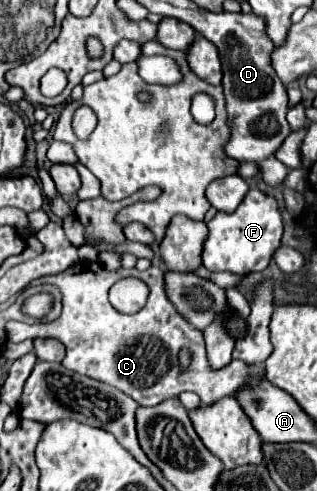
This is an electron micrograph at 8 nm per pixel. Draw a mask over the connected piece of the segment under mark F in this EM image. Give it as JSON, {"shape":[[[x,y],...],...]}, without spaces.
{"shape":[[[249,190],[235,212],[217,212],[217,216],[207,222],[207,228],[209,238],[203,246],[203,266],[211,272],[225,270],[239,276],[265,270],[275,250],[281,246],[283,236],[283,220],[277,200],[261,190]]]}

